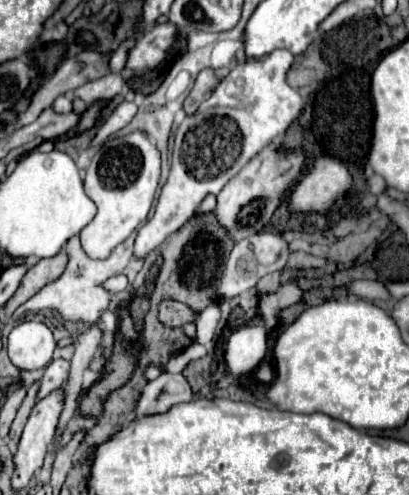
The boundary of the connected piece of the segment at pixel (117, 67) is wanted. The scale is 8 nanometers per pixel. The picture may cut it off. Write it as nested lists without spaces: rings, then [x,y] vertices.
[[[132,39],[130,41],[126,41],[126,45],[120,45],[116,51],[114,51],[114,55],[112,55],[112,71],[122,71],[124,69],[124,63],[126,63],[126,53],[128,53],[128,49],[132,47]]]

